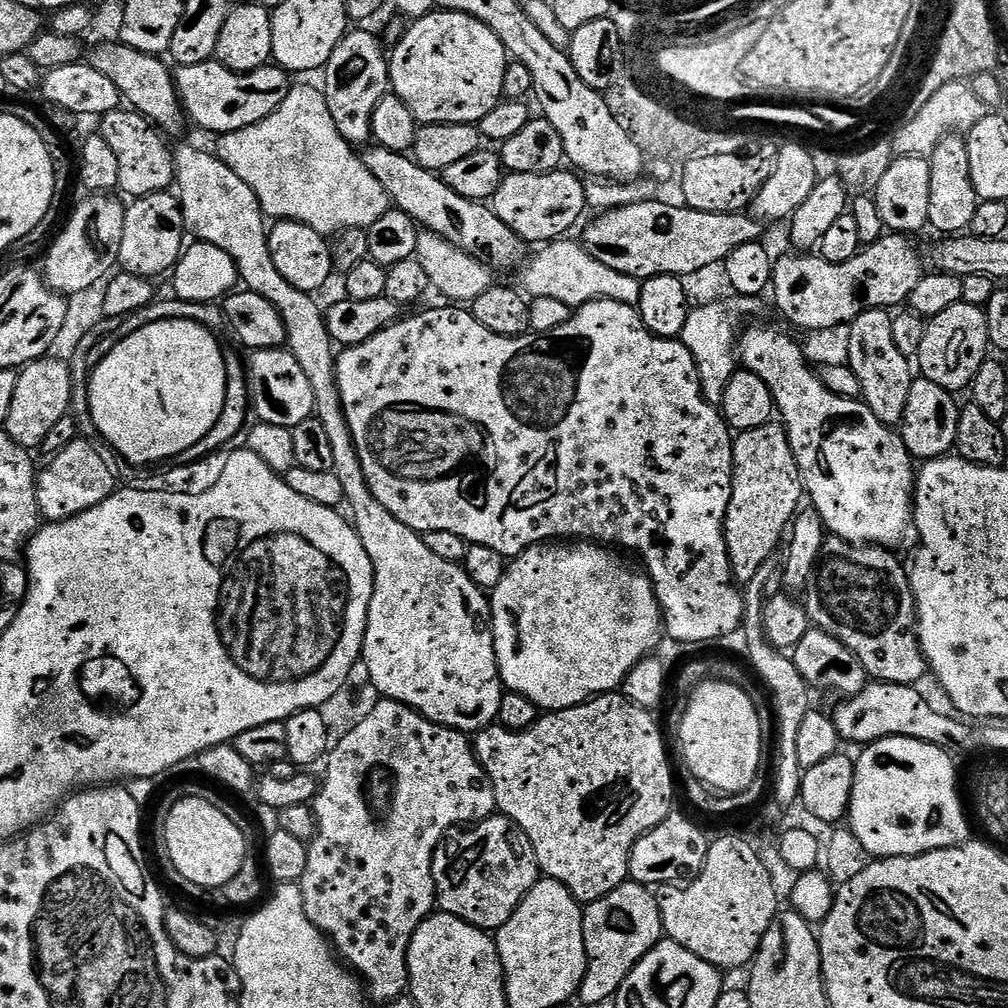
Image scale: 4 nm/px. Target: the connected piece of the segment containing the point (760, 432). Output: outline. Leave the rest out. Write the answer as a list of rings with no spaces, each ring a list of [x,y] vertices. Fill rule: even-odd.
[[[773,422],[758,426],[758,430],[746,430],[739,433],[732,444],[732,493],[724,519],[724,537],[735,583],[745,586],[762,564],[778,552],[801,507],[800,496],[805,495],[805,486],[783,423]]]

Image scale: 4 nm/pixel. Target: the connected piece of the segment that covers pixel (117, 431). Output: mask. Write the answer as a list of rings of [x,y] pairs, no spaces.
[[[166,320],[154,322],[138,330],[136,334],[131,334],[124,341],[120,341],[95,367],[91,369],[92,377],[86,380],[88,390],[88,409],[92,415],[93,429],[108,439],[108,444],[120,456],[125,456],[132,464],[156,464],[159,460],[172,462],[176,455],[189,450],[195,443],[206,437],[211,427],[218,422],[219,415],[222,414],[223,404],[230,395],[228,389],[228,364],[224,361],[224,352],[220,349],[220,344],[216,341],[217,333],[211,328],[204,327],[194,320]]]

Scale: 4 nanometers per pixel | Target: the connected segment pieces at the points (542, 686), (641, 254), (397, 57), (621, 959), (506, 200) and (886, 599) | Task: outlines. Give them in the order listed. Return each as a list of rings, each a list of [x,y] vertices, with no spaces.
[[[545,542],[527,548],[522,555],[515,557],[504,571],[502,582],[498,582],[498,586],[491,589],[492,637],[496,665],[500,671],[500,683],[507,691],[534,702],[534,706],[538,706],[545,713],[566,710],[585,704],[594,696],[615,693],[623,685],[626,674],[630,674],[634,665],[657,651],[656,643],[659,642],[660,636],[662,640],[662,613],[651,580],[639,567],[631,568],[622,557],[615,556],[612,552],[615,551],[611,547],[601,546],[595,542]]]
[[[660,198],[638,202],[634,205],[622,205],[620,208],[601,211],[593,215],[588,225],[585,223],[582,243],[584,249],[602,266],[618,270],[618,274],[635,276],[643,282],[651,276],[684,276],[715,269],[723,265],[724,260],[738,246],[757,243],[761,239],[765,225],[751,214],[744,212],[699,212],[687,206],[675,208],[672,204],[663,204]]]
[[[433,10],[428,16],[413,19],[403,36],[395,41],[396,49],[390,52],[388,79],[391,91],[414,114],[421,124],[476,124],[490,110],[501,103],[504,91],[502,78],[510,63],[508,51],[502,46],[498,34],[478,18],[461,12]]]
[[[625,882],[619,884],[610,894],[598,898],[594,903],[584,908],[584,945],[588,955],[586,974],[580,983],[578,1000],[584,1004],[604,1004],[615,997],[616,991],[622,982],[634,970],[637,962],[645,956],[655,944],[659,944],[664,936],[664,923],[662,914],[658,910],[658,902],[651,887]]]
[[[557,170],[547,172],[546,174],[518,174],[517,172],[508,172],[504,181],[498,186],[498,190],[492,195],[490,207],[498,218],[502,218],[502,222],[506,222],[506,226],[510,226],[510,230],[514,230],[514,234],[525,245],[544,246],[549,242],[555,242],[561,238],[567,237],[568,232],[576,223],[581,223],[580,215],[586,212],[587,194],[585,192],[585,181],[580,181],[581,177],[575,171]]]
[[[829,535],[822,546],[812,580],[806,589],[802,603],[808,611],[808,619],[826,634],[838,638],[873,681],[885,684],[919,685],[924,672],[929,671],[928,661],[920,649],[920,638],[916,635],[916,599],[912,593],[912,582],[907,567],[900,565],[895,551],[879,544],[851,544],[840,537]]]

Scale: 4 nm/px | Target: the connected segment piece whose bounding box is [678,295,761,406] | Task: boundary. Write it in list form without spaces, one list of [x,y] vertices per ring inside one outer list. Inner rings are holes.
[[[737,296],[729,300],[720,300],[716,304],[693,307],[686,318],[686,326],[682,326],[679,341],[690,350],[697,364],[698,378],[701,380],[701,394],[709,403],[719,406],[726,394],[726,384],[738,371],[738,333],[741,331],[744,316],[752,316],[760,308],[761,301],[755,296]]]

